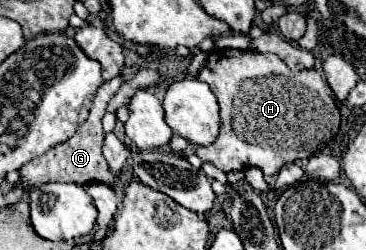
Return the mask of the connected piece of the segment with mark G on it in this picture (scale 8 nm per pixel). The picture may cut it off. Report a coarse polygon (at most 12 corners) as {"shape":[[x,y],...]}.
{"shape":[[121,76],[97,90],[69,140],[21,168],[25,196],[47,182],[117,184],[101,154],[105,104]]}

